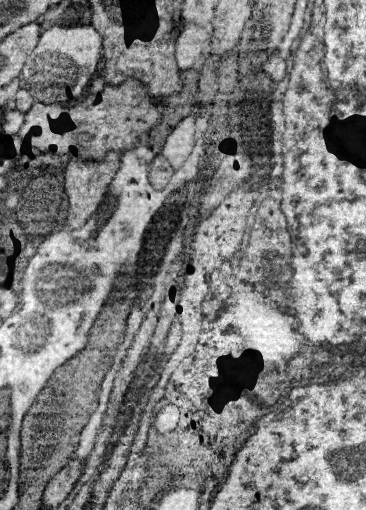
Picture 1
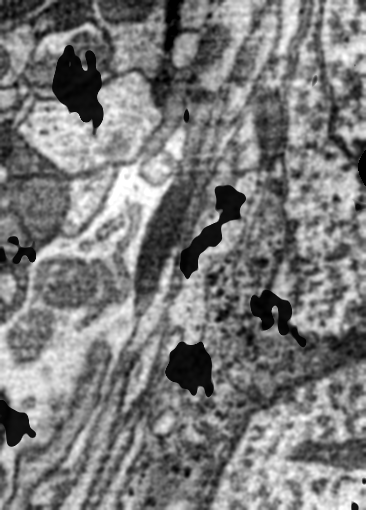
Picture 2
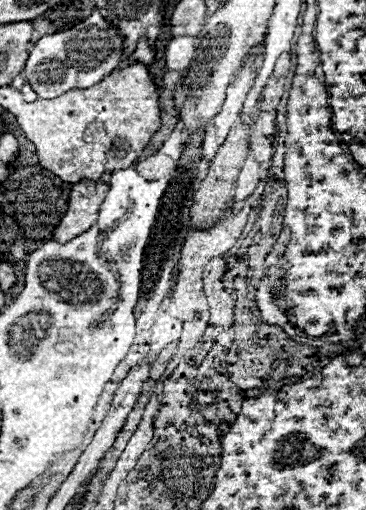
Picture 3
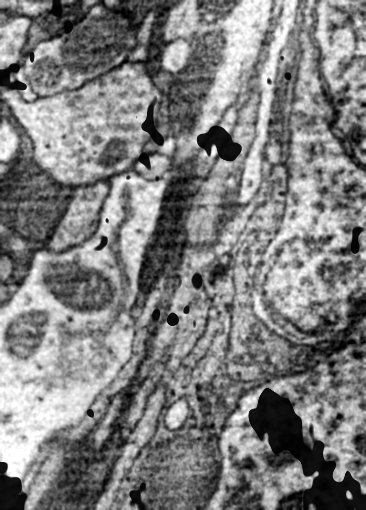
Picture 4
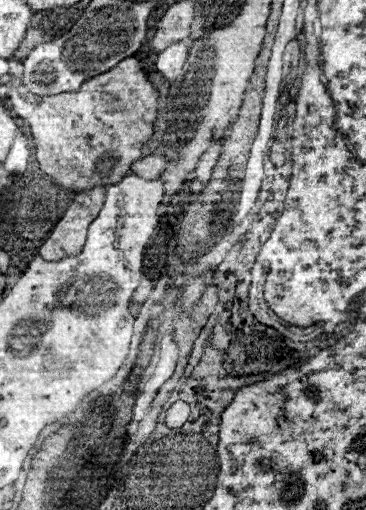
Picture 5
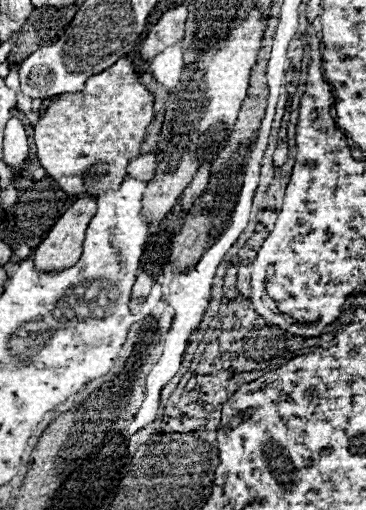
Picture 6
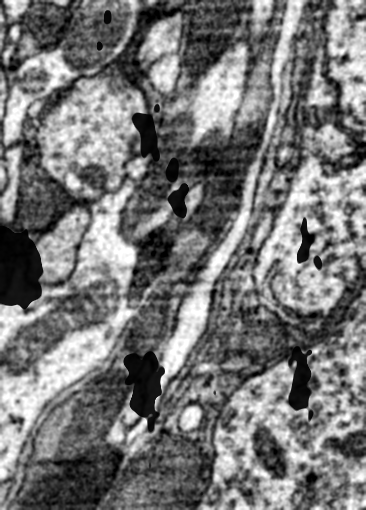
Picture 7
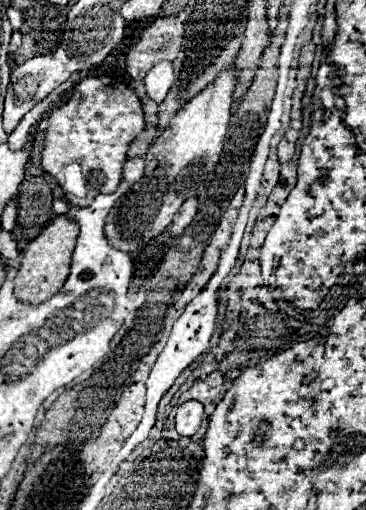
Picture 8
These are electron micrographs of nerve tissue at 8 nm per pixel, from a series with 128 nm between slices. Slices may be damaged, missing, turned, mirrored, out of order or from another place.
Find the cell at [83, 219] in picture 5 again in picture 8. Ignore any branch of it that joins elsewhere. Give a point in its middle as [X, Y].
[45, 269]

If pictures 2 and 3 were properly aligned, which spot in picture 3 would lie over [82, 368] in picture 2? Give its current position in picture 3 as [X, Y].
[82, 368]

